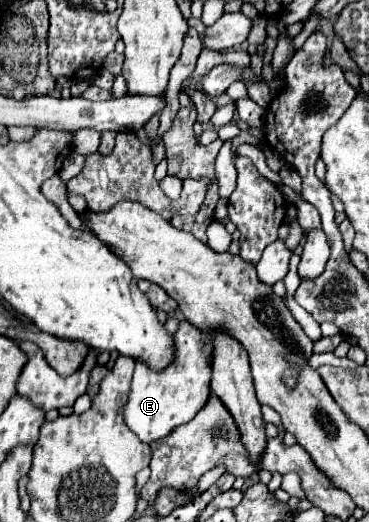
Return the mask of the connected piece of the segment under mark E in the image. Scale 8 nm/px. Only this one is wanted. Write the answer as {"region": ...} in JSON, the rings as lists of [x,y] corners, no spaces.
{"region":[[[181,321],[173,337],[177,347],[177,357],[165,371],[155,373],[143,363],[135,365],[129,399],[123,409],[123,419],[125,419],[125,425],[143,443],[153,443],[157,439],[163,439],[175,427],[191,421],[209,397],[211,345],[207,343],[207,339],[203,339],[203,333],[197,327],[189,325],[189,321]]]}

